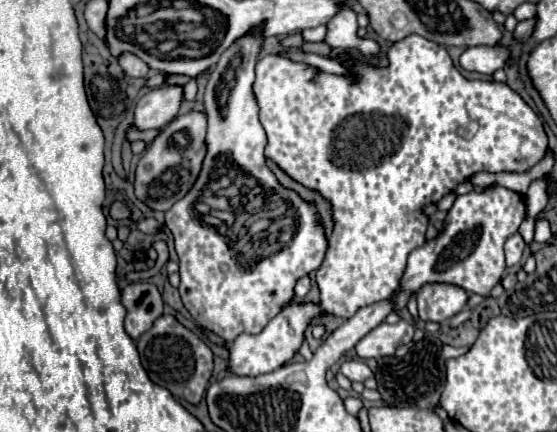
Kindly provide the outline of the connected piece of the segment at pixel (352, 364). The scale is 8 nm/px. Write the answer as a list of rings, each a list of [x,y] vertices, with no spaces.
[[[346,361],[346,363],[342,363],[340,372],[352,382],[363,383],[368,378],[374,377],[372,369],[364,361]]]

